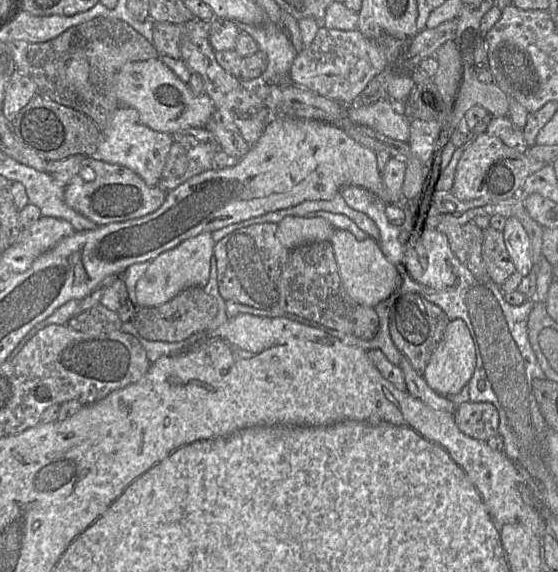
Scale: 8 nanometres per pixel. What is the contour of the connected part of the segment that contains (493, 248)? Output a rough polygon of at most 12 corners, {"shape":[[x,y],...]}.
{"shape":[[483,230],[487,274],[499,286],[516,271],[503,232]]}

